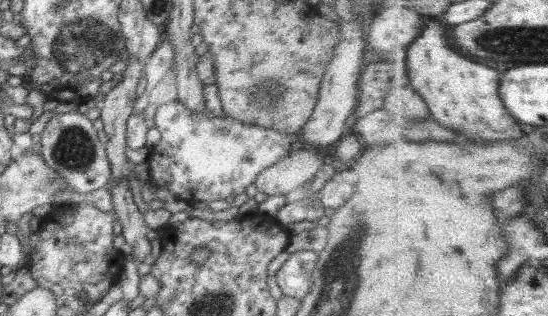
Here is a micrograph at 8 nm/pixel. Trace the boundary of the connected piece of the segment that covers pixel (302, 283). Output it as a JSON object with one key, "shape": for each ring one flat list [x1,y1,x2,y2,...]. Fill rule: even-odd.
{"shape":[[311,250,289,254,276,274,283,295,301,300,309,293,313,285,312,273,318,262,317,254]]}

